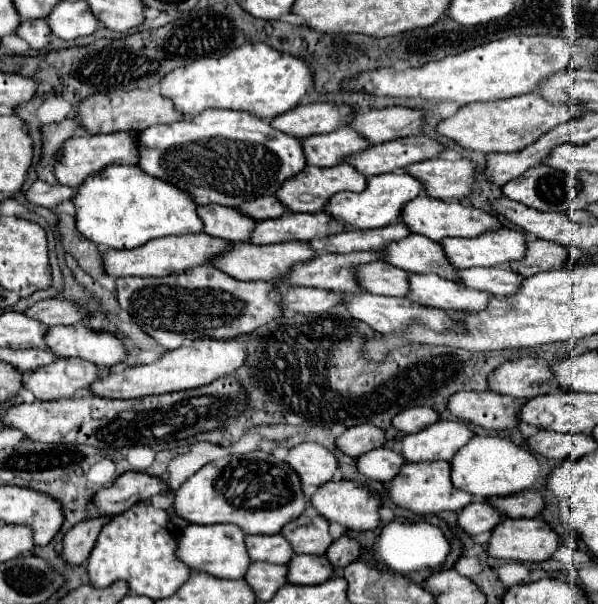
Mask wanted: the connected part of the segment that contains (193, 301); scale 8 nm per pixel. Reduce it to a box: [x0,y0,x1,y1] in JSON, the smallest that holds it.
[117,265,283,349]

